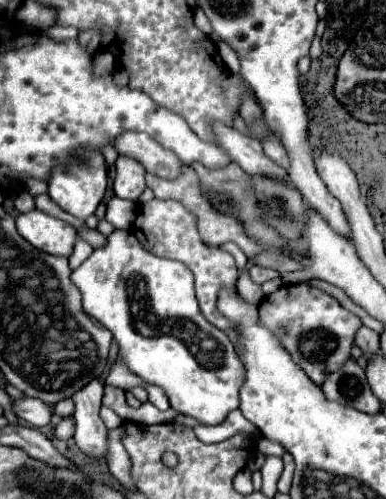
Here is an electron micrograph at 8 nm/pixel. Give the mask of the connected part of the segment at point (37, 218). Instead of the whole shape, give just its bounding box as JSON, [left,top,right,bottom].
[17,209,77,257]

